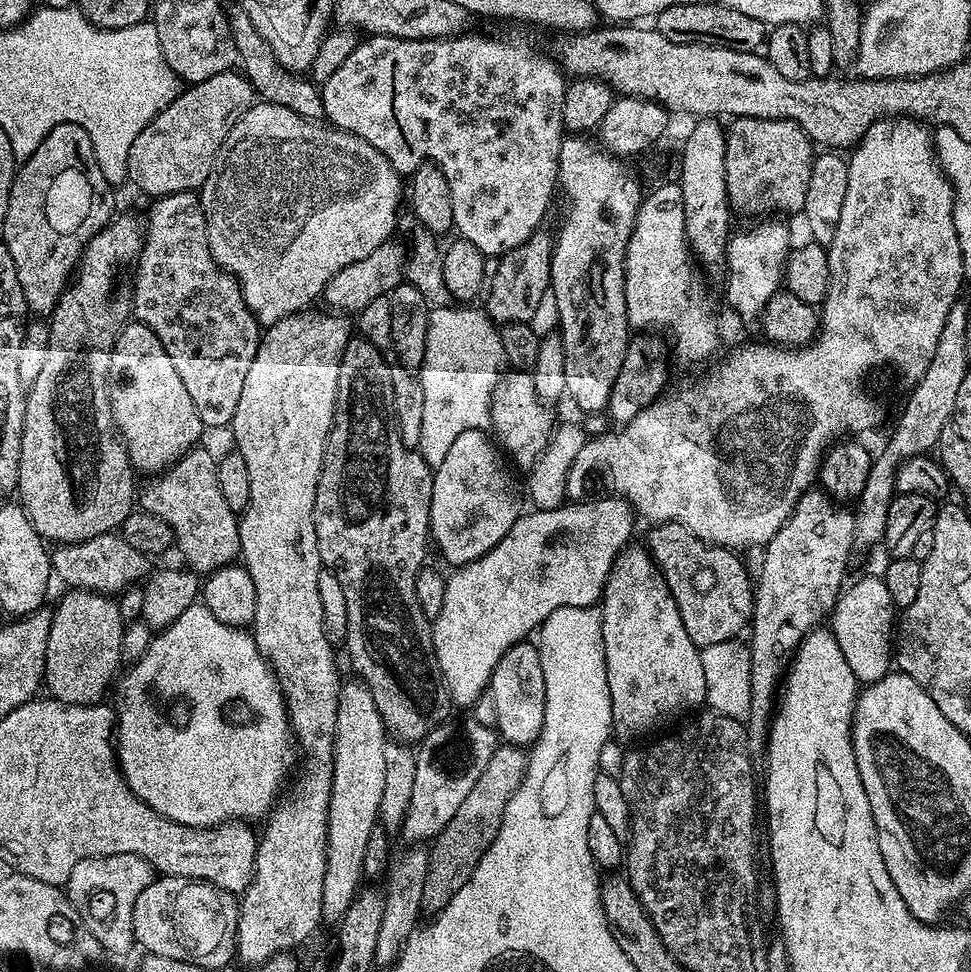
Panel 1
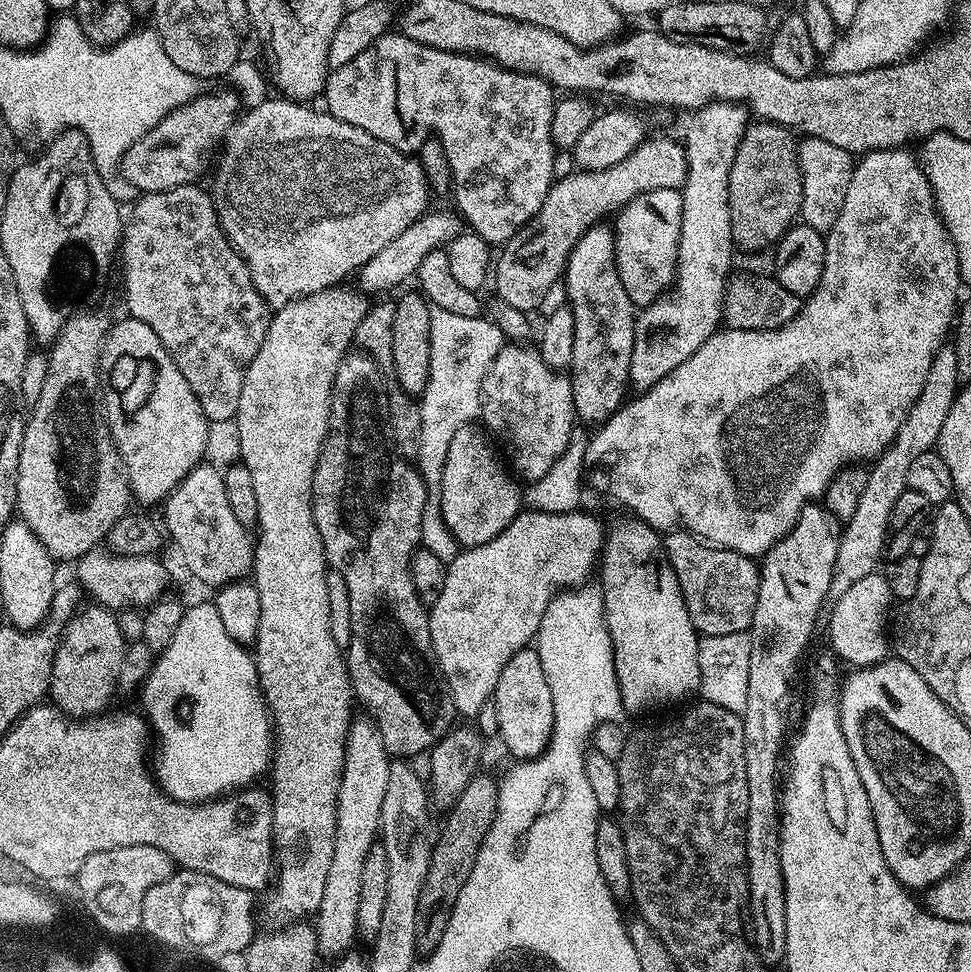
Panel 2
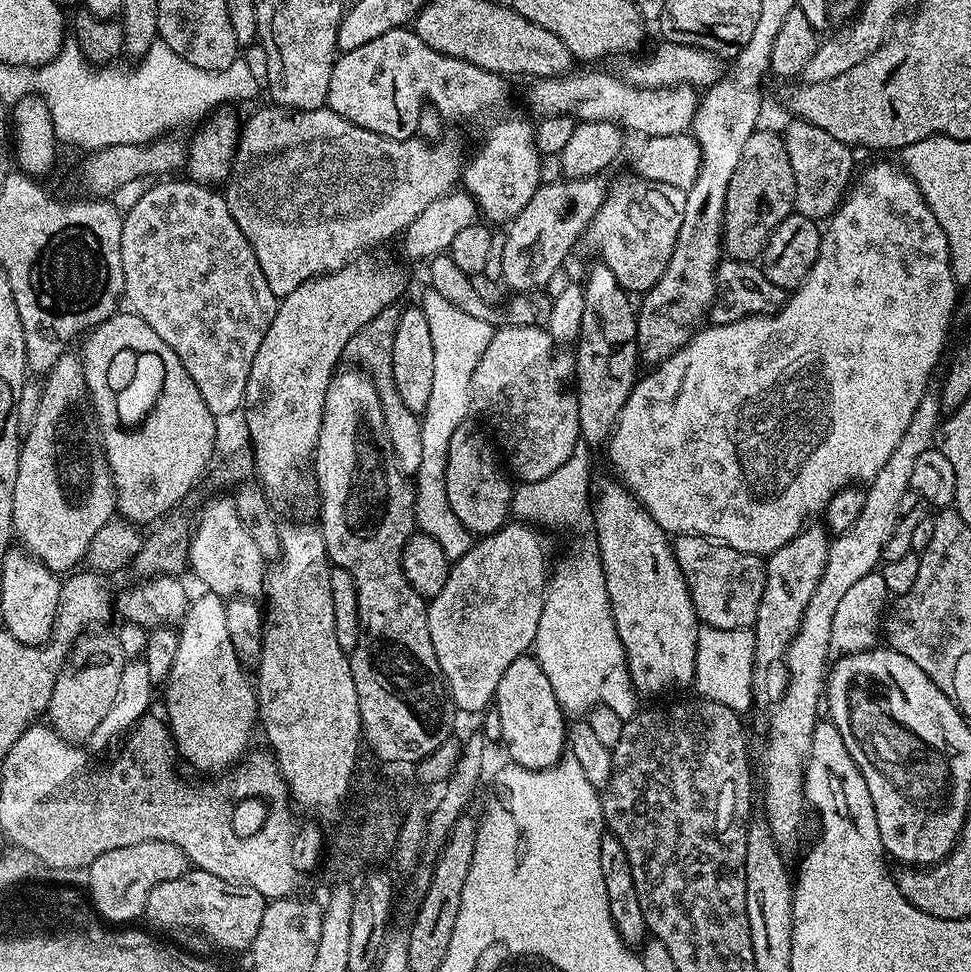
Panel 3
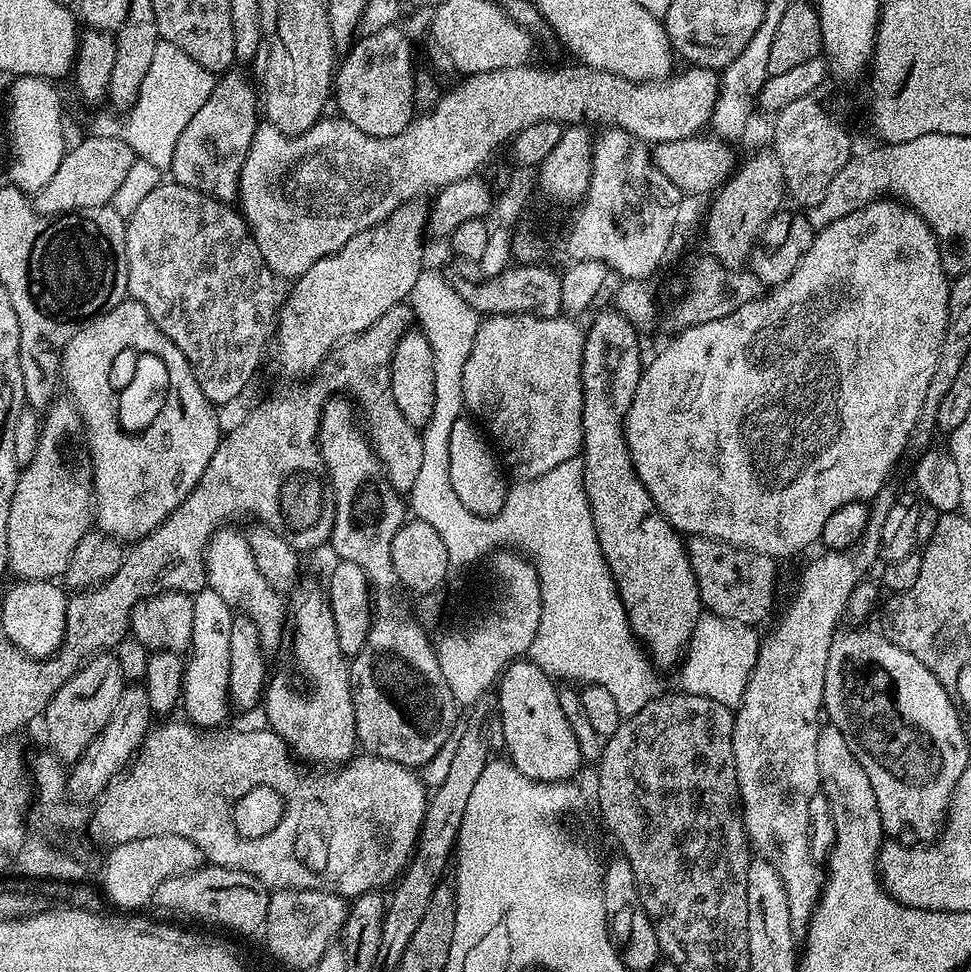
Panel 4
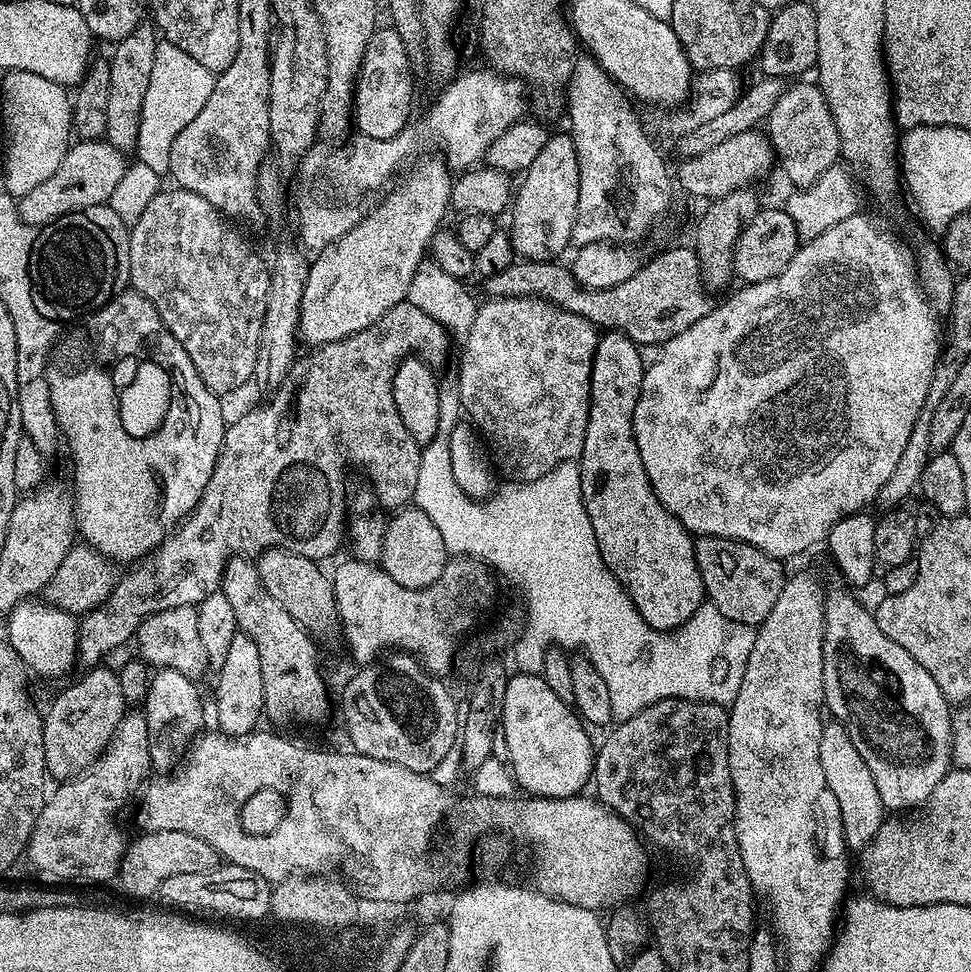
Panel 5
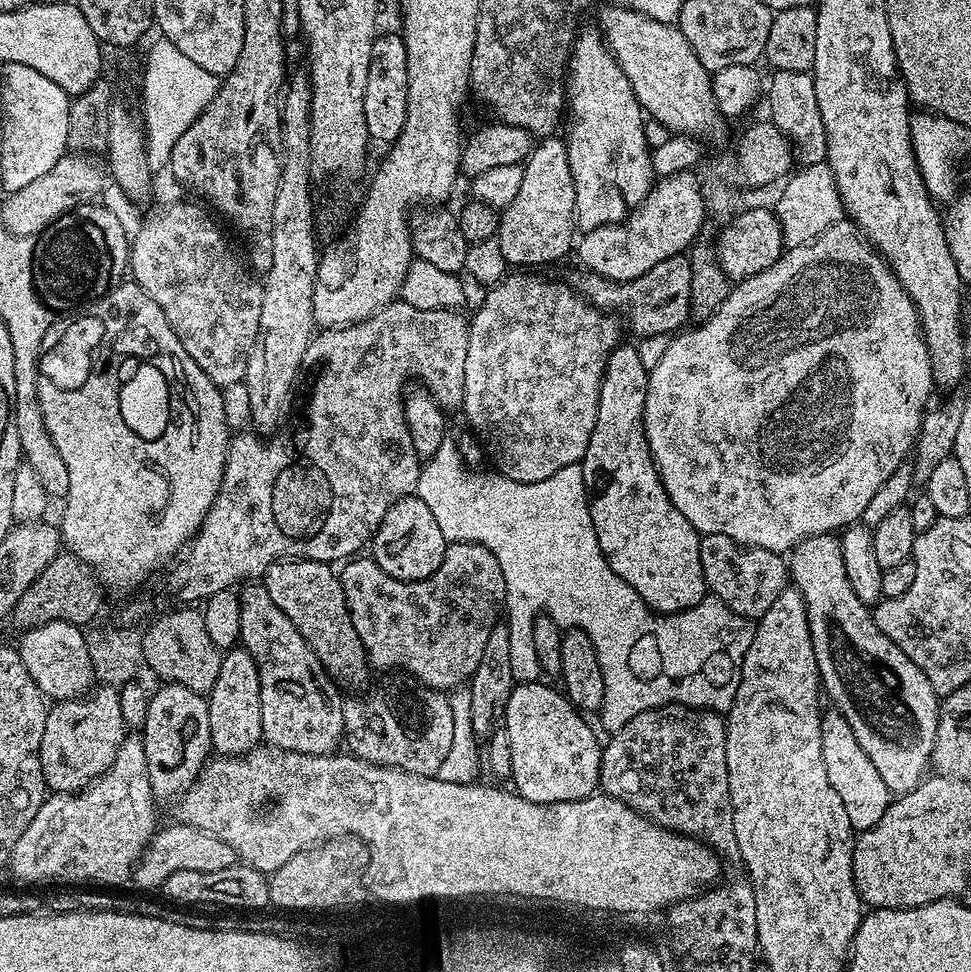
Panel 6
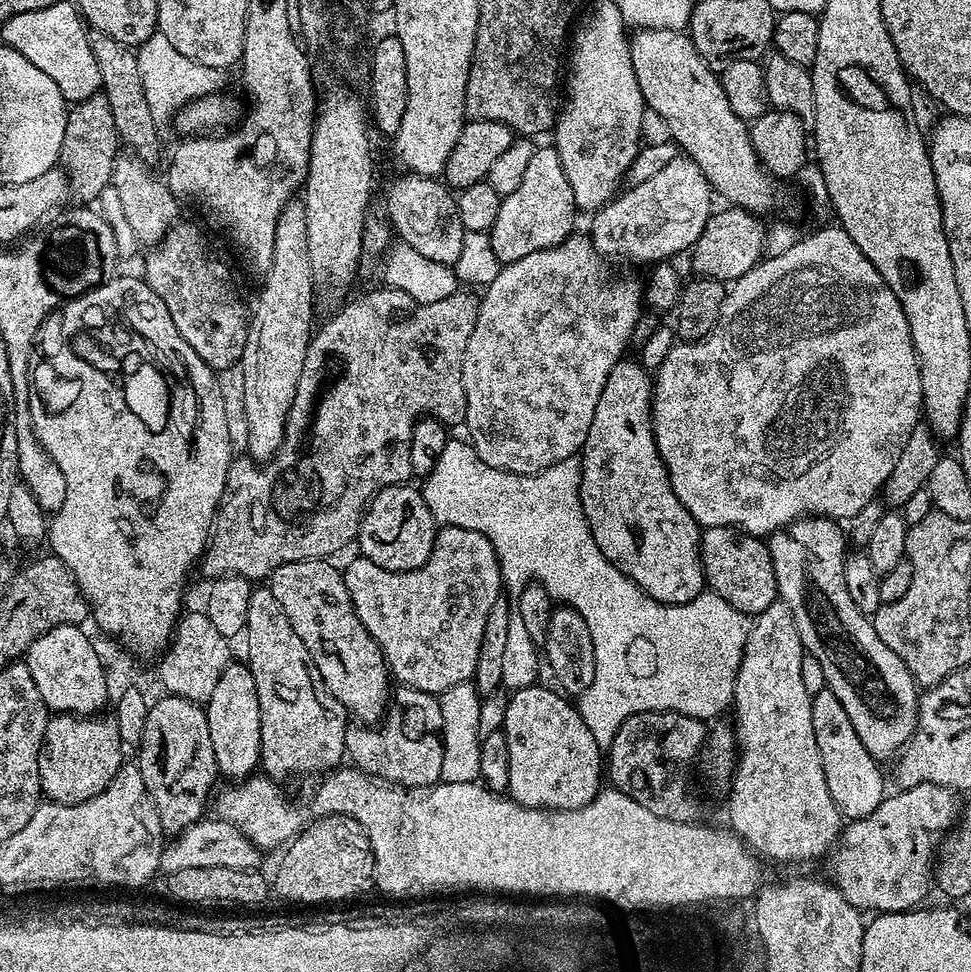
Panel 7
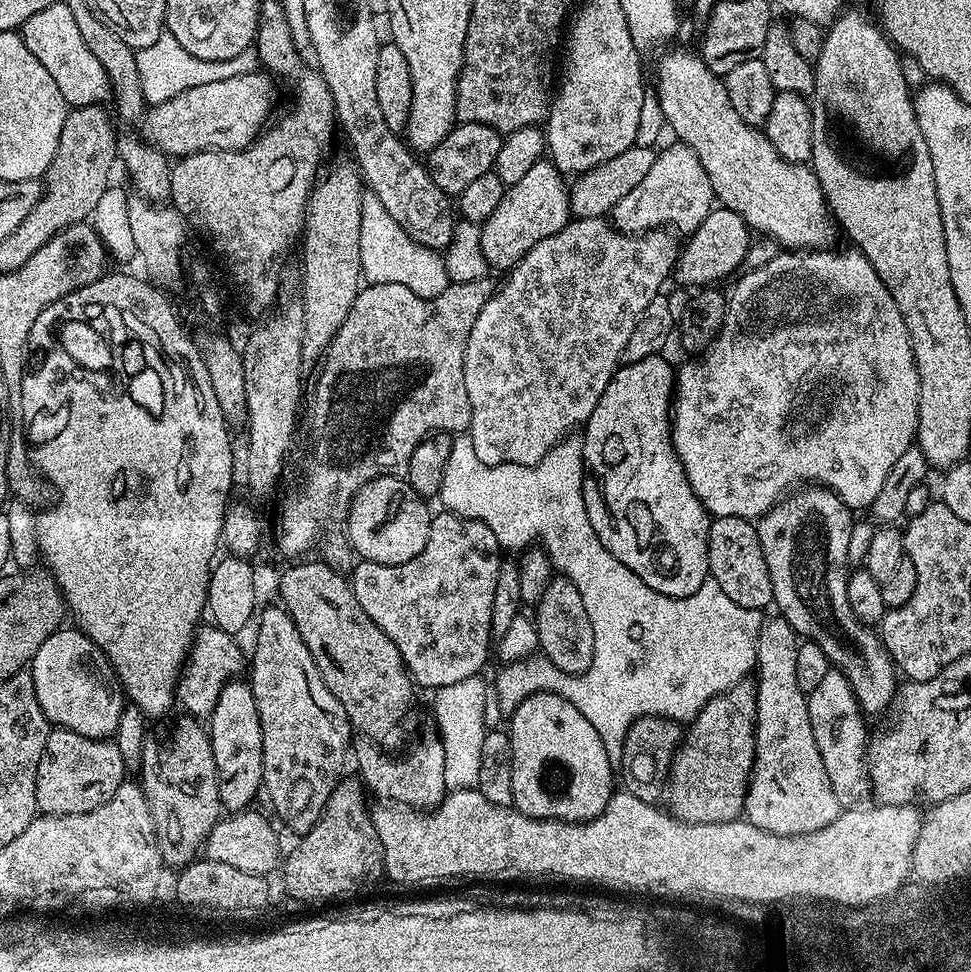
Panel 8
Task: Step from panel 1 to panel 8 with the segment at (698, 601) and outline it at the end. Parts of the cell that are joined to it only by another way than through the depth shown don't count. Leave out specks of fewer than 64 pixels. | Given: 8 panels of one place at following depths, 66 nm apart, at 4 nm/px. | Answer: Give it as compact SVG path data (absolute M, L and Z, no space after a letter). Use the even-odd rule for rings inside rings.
M718 516L709 523L708 575L722 586L722 594L738 602L738 606L764 610L773 603L770 570L766 570L766 554L762 554L762 542L758 542L753 521Z

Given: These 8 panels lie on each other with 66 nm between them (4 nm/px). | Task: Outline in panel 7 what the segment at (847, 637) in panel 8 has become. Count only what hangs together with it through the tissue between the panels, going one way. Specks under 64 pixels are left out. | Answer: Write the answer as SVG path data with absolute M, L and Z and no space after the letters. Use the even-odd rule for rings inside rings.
M811 515L800 517L789 524L786 530L773 532L767 537L766 543L774 562L776 591L779 599L790 606L790 614L794 614L805 653L818 658L825 674L826 687L842 702L858 738L862 738L862 746L870 750L877 762L888 759L891 761L904 751L916 732L921 693L916 679L910 674L910 670L906 670L906 662L902 662L902 658L898 658L898 654L894 654L894 650L890 650L890 646L886 646L886 642L878 638L878 630L874 630L869 613L854 606L854 598L850 598L850 590L846 590L844 540L846 544L845 529L837 521L829 516Z

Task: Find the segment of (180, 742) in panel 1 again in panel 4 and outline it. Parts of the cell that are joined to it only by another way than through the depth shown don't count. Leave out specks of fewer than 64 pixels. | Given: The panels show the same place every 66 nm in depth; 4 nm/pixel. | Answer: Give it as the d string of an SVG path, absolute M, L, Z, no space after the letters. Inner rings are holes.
M203 587L192 596L194 626L192 627L192 646L184 666L184 691L182 693L182 712L195 727L201 730L216 730L230 713L230 689L228 671L230 670L230 622L234 609L222 602L222 594L210 587Z

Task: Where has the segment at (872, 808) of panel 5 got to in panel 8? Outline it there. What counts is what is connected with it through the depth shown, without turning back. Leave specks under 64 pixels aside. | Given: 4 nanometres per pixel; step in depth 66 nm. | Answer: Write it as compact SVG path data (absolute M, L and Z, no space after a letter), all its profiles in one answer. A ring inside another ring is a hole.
M831 670L807 698L814 742L818 742L818 754L822 754L830 786L834 786L834 794L840 805L859 805L860 799L870 792L867 762L870 728L864 725L866 717L860 711L860 703L854 698L854 690L842 673Z

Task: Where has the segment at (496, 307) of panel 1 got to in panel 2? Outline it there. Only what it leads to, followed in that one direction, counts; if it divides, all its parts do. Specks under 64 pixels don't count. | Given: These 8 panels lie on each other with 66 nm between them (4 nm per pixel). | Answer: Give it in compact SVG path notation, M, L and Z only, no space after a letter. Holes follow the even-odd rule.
M656 136L653 140L652 137L644 139L629 156L614 166L597 172L575 171L569 176L553 179L538 214L525 228L516 232L495 257L495 295L515 311L530 314L543 305L550 286L561 283L568 255L574 251L578 238L593 224L608 218L604 216L619 213L629 200L643 192L683 189L688 161L684 159L684 145L679 139Z

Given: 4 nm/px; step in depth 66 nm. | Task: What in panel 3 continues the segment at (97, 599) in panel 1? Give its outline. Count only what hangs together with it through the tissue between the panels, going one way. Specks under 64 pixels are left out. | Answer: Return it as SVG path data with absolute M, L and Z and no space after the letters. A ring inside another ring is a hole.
M108 630L89 631L73 644L68 659L64 662L64 673L56 680L50 694L46 720L64 740L91 741L98 722L102 722L110 706L114 706L126 657L115 635L111 631L104 631Z

